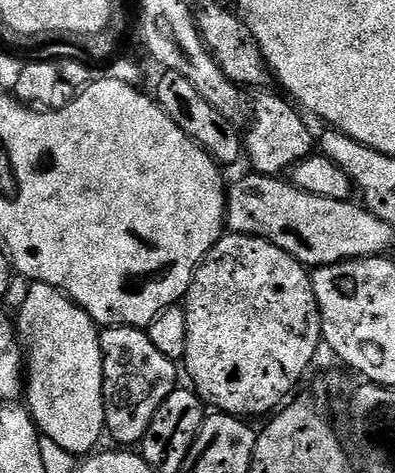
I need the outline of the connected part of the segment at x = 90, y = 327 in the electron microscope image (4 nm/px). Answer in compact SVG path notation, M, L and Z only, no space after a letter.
M34 283L17 312L16 327L28 356L28 410L39 432L74 455L93 452L106 425L99 325L57 287Z

